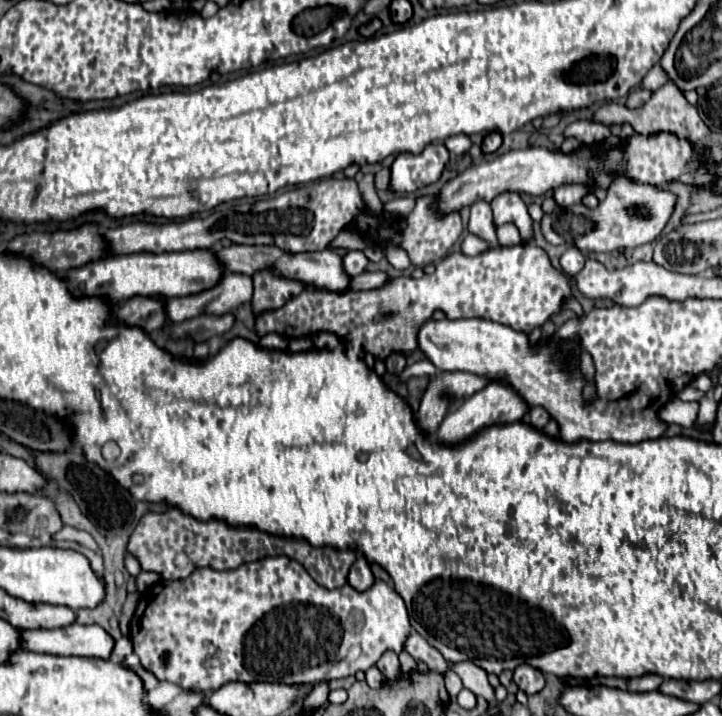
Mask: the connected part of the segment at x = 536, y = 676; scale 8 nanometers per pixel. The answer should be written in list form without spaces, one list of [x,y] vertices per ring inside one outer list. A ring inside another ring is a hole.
[[[520,665],[516,671],[514,671],[514,683],[518,685],[518,689],[522,689],[524,693],[528,695],[534,695],[538,691],[544,689],[544,675],[530,667],[530,665]]]

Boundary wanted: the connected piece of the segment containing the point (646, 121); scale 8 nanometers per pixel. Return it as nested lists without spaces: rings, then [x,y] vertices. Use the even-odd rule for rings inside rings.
[[[668,81],[664,87],[660,87],[658,91],[652,93],[652,99],[648,103],[644,103],[638,109],[628,109],[622,103],[606,103],[602,107],[598,107],[594,111],[594,119],[606,123],[606,125],[622,125],[622,123],[632,123],[634,131],[638,133],[656,133],[656,131],[672,131],[678,133],[678,137],[688,137],[690,141],[694,141],[694,145],[702,147],[702,137],[706,135],[706,125],[700,119],[698,111],[694,105],[690,105],[682,91],[676,87],[674,81]]]

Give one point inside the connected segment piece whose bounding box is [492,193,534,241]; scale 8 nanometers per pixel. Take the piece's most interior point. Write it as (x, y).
(508, 208)

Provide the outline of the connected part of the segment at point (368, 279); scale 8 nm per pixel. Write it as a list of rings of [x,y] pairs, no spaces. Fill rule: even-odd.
[[[360,273],[350,279],[350,289],[352,291],[364,291],[364,289],[374,289],[378,285],[384,285],[388,277],[384,273]]]

